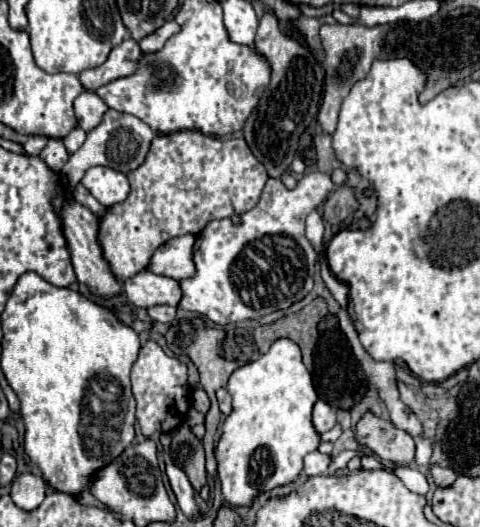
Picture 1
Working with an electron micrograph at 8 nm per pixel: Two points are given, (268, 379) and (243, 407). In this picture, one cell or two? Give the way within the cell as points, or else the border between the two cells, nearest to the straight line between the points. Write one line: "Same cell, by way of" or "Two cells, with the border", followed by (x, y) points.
Same cell, by way of (259, 400)

